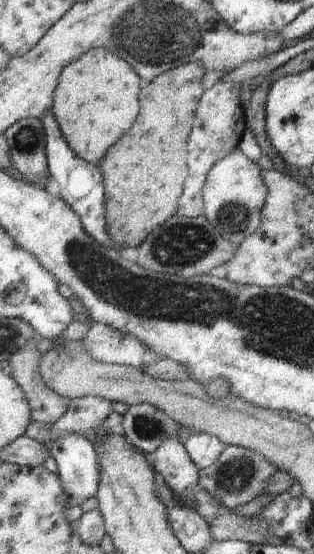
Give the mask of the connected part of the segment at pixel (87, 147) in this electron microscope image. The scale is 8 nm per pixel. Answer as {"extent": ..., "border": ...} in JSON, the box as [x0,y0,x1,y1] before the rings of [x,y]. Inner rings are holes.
{"extent":[51,47,141,166],"border":[[[105,47],[92,49],[62,70],[51,111],[69,147],[81,159],[98,166],[109,147],[135,125],[141,111],[139,83],[141,77],[136,68]]]}

